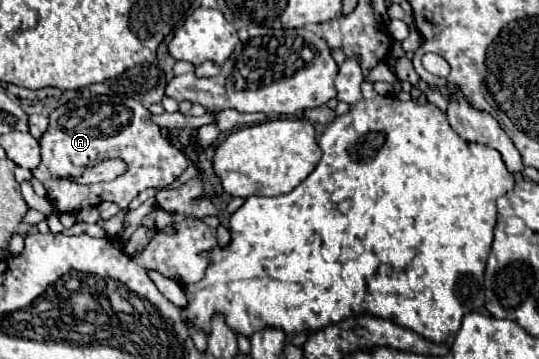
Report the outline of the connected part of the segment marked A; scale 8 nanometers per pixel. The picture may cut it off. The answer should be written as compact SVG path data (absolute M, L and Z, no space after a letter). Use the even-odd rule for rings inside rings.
M96 95L90 99L74 99L66 105L60 105L56 111L50 113L50 125L46 133L40 137L40 153L42 161L40 165L32 171L32 175L44 185L46 189L46 199L50 205L60 211L60 213L78 213L86 207L96 207L102 201L112 201L120 209L126 209L132 199L138 197L138 193L146 189L162 189L166 185L172 185L188 167L188 159L180 149L176 149L162 133L160 127L152 121L150 111L136 99L122 99L118 95ZM106 159L122 159L128 169L122 173L118 179L108 181L108 183L96 183L96 185L76 185L68 181L72 171L84 171L86 167L92 167L100 161ZM52 177L60 177L60 181L54 181Z

